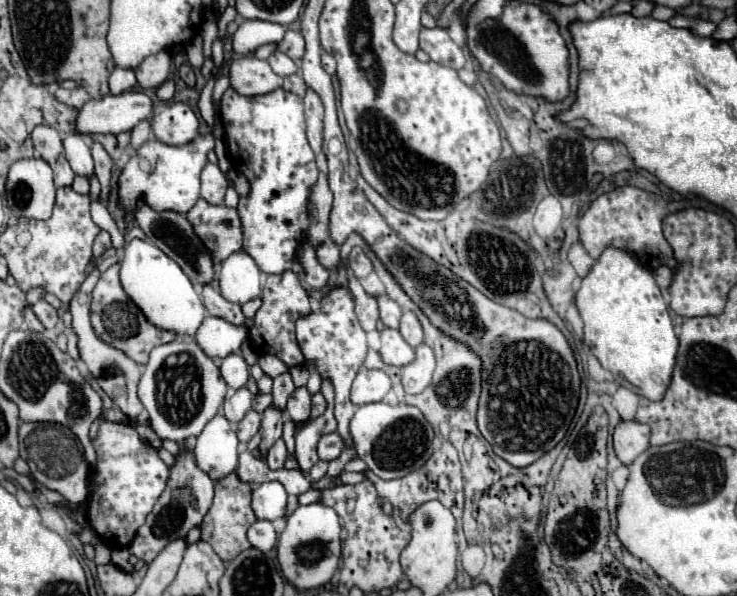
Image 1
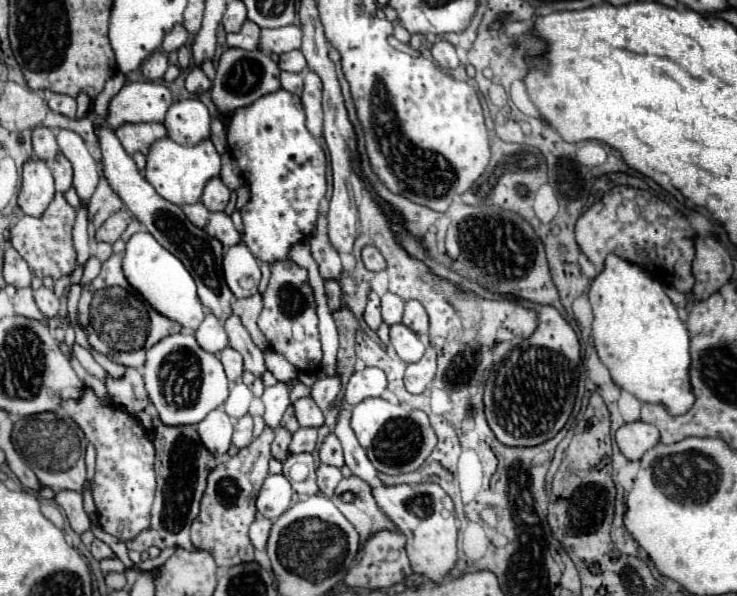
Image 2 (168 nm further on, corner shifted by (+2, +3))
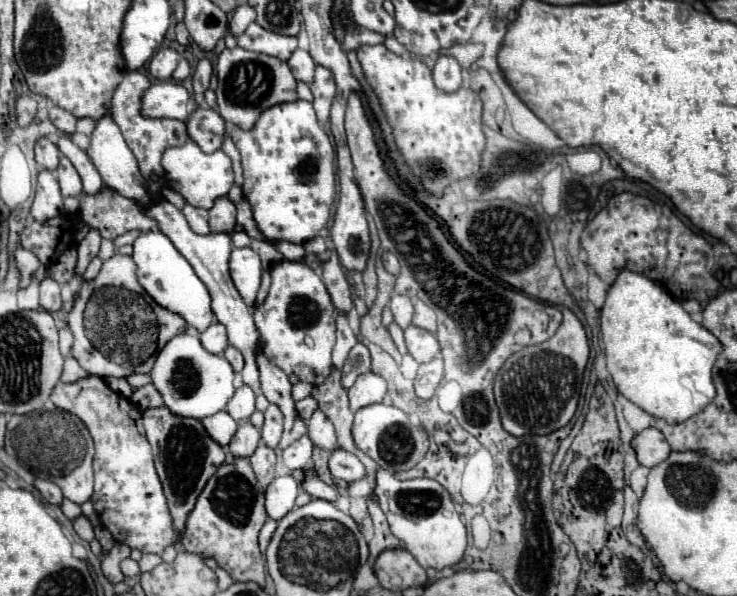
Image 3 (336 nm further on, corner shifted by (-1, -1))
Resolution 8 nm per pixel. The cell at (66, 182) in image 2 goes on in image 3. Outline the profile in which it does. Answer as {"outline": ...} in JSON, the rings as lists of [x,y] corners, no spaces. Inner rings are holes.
{"outline":[[[60,156],[60,166],[56,168],[56,176],[58,176],[60,188],[62,188],[62,196],[80,196],[82,194],[80,176],[66,156]]]}

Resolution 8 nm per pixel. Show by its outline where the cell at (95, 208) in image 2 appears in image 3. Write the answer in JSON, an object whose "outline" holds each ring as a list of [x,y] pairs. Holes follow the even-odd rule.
{"outline":[[[90,228],[90,232],[86,234],[86,238],[78,244],[78,264],[76,264],[76,272],[78,274],[84,274],[86,266],[90,264],[90,260],[98,256],[100,240],[102,238],[98,236],[98,232],[94,232],[94,228]]]}

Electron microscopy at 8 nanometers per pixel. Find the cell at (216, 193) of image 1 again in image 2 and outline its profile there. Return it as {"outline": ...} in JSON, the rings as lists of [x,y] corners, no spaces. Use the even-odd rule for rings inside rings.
{"outline":[[[215,178],[215,180],[207,182],[203,196],[201,196],[201,202],[205,204],[205,208],[209,212],[223,212],[225,206],[229,204],[229,198],[231,198],[229,188],[223,184],[221,178]]]}

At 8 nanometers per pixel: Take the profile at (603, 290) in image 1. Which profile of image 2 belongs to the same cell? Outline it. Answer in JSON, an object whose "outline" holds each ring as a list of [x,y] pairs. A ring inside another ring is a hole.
{"outline":[[[607,256],[605,270],[591,282],[589,302],[595,314],[593,320],[595,348],[603,366],[609,368],[613,382],[623,390],[631,392],[633,396],[637,396],[641,402],[661,404],[673,416],[685,414],[695,404],[695,394],[689,382],[689,366],[691,366],[689,330],[685,328],[685,322],[681,322],[677,308],[665,294],[663,284],[645,274],[639,266],[627,264],[627,260],[621,260],[619,256]]]}

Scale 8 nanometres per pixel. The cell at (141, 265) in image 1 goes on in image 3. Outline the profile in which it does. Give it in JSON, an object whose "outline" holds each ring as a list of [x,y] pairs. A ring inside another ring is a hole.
{"outline":[[[156,230],[140,234],[134,242],[132,258],[136,262],[138,282],[142,284],[142,288],[146,288],[146,292],[150,292],[150,296],[154,296],[158,304],[162,304],[162,308],[182,316],[188,326],[196,328],[198,332],[204,332],[212,324],[214,314],[210,310],[210,294],[206,286],[200,282],[188,260],[174,248],[174,244],[162,232]]]}

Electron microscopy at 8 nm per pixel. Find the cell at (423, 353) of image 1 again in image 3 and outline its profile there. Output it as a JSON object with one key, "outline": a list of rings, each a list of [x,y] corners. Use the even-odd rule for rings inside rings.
{"outline":[[[434,358],[432,362],[428,364],[422,364],[420,370],[418,370],[418,376],[414,380],[414,388],[416,388],[416,394],[420,398],[432,398],[440,380],[442,380],[442,372],[444,372],[444,364],[438,358]]]}

